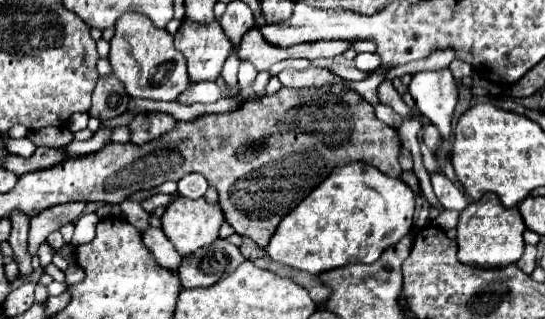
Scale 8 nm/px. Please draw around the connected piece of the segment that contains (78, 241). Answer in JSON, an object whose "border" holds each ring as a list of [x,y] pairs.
{"border":[[[83,214],[77,222],[75,222],[75,234],[73,234],[73,240],[71,244],[73,246],[81,246],[81,244],[87,244],[95,238],[95,226],[97,226],[99,218],[95,214]]]}

